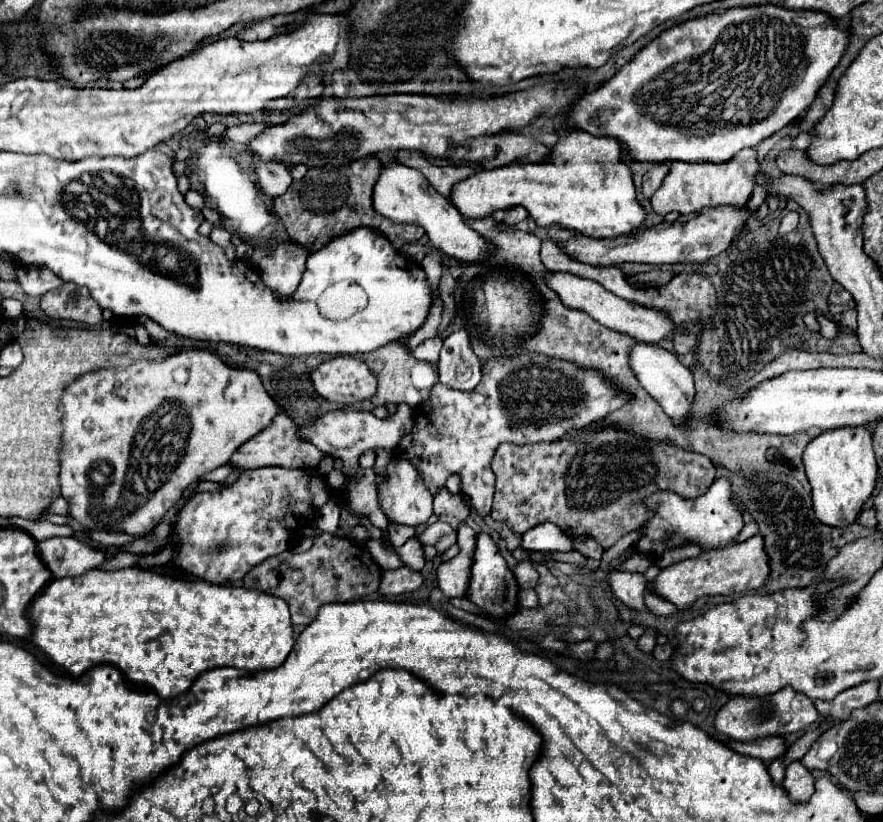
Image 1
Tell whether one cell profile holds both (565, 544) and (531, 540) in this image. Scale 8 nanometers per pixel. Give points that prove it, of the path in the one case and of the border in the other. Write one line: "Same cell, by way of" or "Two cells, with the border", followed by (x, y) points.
Same cell, by way of (545, 537)

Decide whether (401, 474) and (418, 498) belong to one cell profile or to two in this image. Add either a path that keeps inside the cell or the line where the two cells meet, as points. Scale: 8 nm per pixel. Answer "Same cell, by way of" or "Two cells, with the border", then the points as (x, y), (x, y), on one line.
Same cell, by way of (406, 487)

